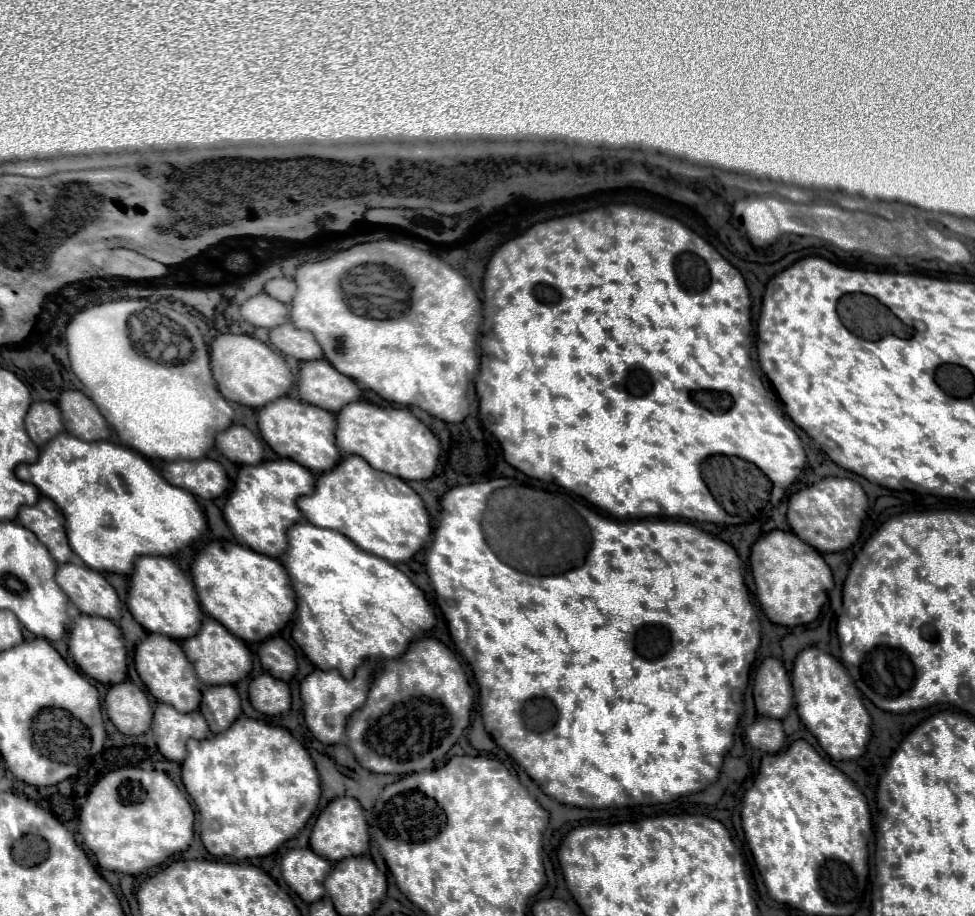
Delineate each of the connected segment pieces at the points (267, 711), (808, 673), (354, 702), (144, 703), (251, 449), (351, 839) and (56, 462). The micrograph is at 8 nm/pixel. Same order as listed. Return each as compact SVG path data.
M260 673L248 685L250 703L264 715L280 715L290 709L290 687L286 681L278 681L268 673Z
M806 647L794 661L792 687L802 723L814 733L820 747L832 759L856 759L864 753L870 739L870 715L864 709L860 693L840 661L828 653L818 651L816 647Z
M362 663L356 669L354 679L344 679L336 669L330 671L322 671L322 669L314 669L310 675L304 677L304 681L300 683L300 697L304 701L304 721L308 725L308 729L312 731L312 735L326 745L334 745L340 743L340 739L346 733L346 721L350 719L350 715L354 711L358 711L362 707L362 701L366 701L366 693L370 687L370 663Z
M132 681L112 685L104 699L106 713L118 731L126 735L142 735L150 729L152 705L148 695Z
M230 425L226 431L218 433L216 449L238 465L258 465L264 453L262 443L244 425Z
M338 797L330 801L330 805L318 815L310 835L310 847L314 849L314 853L318 853L320 857L326 857L328 861L340 861L352 855L366 855L368 843L370 843L370 837L368 837L364 811L358 799L354 797Z
M60 433L48 441L38 461L16 467L16 477L34 483L42 495L52 499L64 513L66 533L72 551L92 569L118 575L130 575L134 559L140 555L172 555L178 549L200 539L206 529L206 519L194 495L186 489L170 485L158 475L152 465L134 449L114 445L110 441L82 441L68 433Z

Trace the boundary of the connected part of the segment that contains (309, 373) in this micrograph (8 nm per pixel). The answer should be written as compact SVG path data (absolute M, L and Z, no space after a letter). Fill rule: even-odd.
M318 359L302 363L298 395L306 403L338 413L350 401L360 399L360 387L350 377L338 373L326 359Z

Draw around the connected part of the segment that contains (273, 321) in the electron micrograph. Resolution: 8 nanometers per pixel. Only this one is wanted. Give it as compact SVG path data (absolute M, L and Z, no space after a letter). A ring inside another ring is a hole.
M262 291L262 293L246 299L240 305L240 315L250 325L274 329L274 327L278 327L278 325L288 321L288 307L282 301L270 297L268 293Z

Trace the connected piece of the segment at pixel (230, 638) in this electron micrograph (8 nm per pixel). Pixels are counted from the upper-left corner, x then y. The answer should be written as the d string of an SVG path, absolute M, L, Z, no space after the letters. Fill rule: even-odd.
M204 617L202 629L198 635L188 637L182 641L182 649L186 657L194 663L196 675L206 683L206 685L234 685L242 677L246 677L252 669L252 659L246 643L232 635L224 625L220 625L212 617Z

